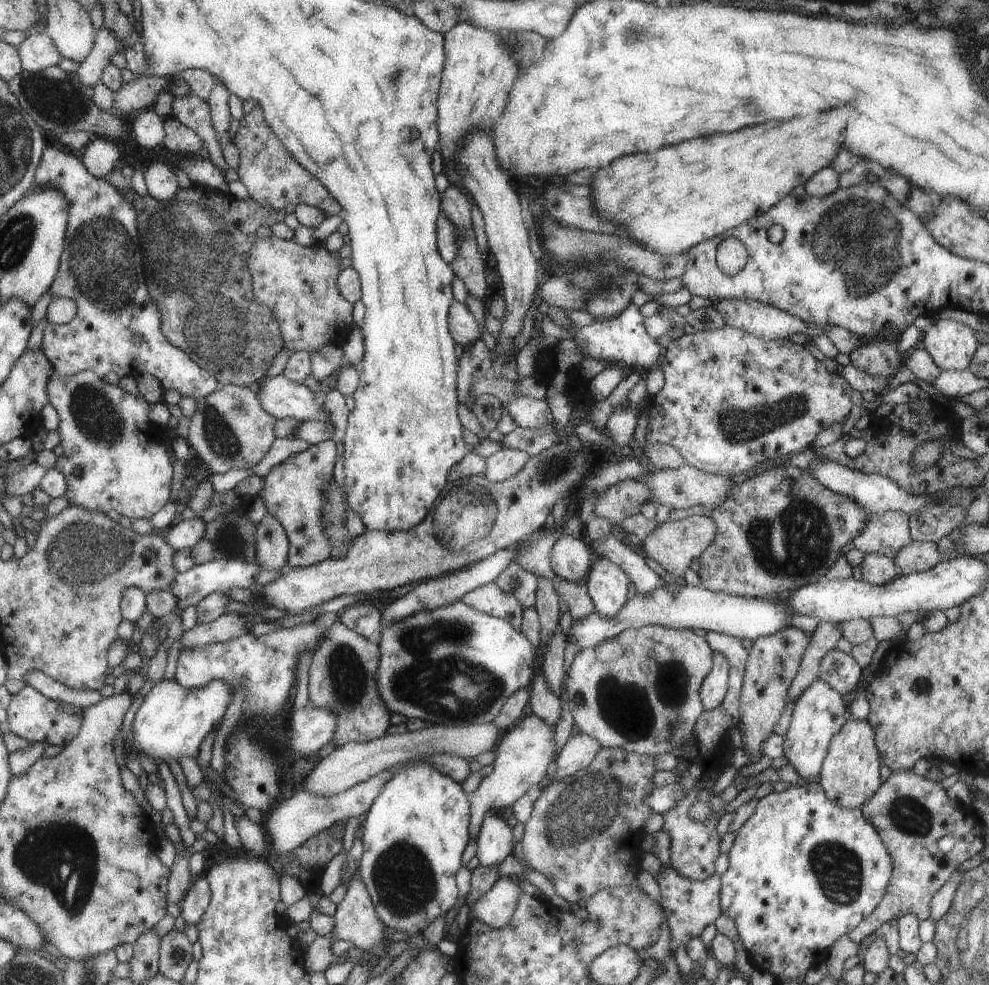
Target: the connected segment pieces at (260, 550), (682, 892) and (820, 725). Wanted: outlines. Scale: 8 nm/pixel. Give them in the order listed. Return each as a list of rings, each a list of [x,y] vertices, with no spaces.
[[[266,513],[256,525],[256,562],[264,570],[287,568],[289,538],[284,527],[272,514]]]
[[[662,865],[655,878],[660,887],[660,905],[663,908],[668,926],[670,928],[669,950],[674,956],[678,946],[688,944],[688,940],[699,937],[708,924],[723,913],[721,906],[722,877],[720,875],[711,876],[710,879],[693,881],[688,877],[680,876],[676,869],[671,866]]]
[[[820,678],[810,683],[810,686],[795,700],[790,726],[784,736],[783,748],[786,758],[798,771],[799,776],[814,778],[820,774],[831,740],[844,726],[846,720],[844,714],[846,710],[844,710],[842,695]]]

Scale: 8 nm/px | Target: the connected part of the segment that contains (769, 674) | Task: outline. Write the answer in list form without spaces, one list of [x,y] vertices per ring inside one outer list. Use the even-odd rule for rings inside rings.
[[[782,627],[774,634],[753,641],[743,680],[742,698],[739,700],[743,724],[742,749],[750,755],[751,763],[757,762],[763,756],[762,743],[772,734],[772,728],[786,706],[786,692],[789,692],[788,688],[791,688],[790,684],[799,672],[804,652],[810,646],[811,639],[800,629]]]

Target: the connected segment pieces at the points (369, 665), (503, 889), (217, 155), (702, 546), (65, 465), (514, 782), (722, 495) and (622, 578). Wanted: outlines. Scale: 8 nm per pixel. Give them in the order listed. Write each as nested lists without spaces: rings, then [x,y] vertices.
[[[339,620],[328,628],[327,639],[314,652],[309,670],[309,703],[314,708],[327,708],[339,721],[336,724],[335,746],[348,741],[368,741],[386,734],[390,710],[384,704],[379,686],[379,666],[383,653],[376,639],[360,636]]]
[[[500,877],[488,892],[469,905],[470,920],[483,920],[493,929],[505,927],[516,910],[522,892],[512,877]]]
[[[194,94],[175,96],[172,116],[200,136],[203,146],[208,150],[209,160],[221,173],[226,173],[230,169],[222,155],[217,132],[211,119],[211,108],[206,100]]]
[[[708,514],[692,515],[657,524],[656,530],[648,538],[644,538],[641,544],[644,548],[644,554],[647,556],[646,558],[658,562],[666,572],[669,572],[680,582],[686,574],[690,562],[694,558],[700,557],[702,552],[707,550],[708,544],[712,544],[716,534],[718,534],[718,525],[715,520],[712,520],[712,517]]]
[[[55,370],[52,374],[51,384],[48,384],[48,394],[51,397],[51,404],[54,404],[62,416],[62,426],[60,426],[60,434],[62,434],[62,446],[65,449],[65,455],[59,458],[57,467],[66,474],[70,490],[68,490],[67,497],[71,501],[71,505],[82,506],[89,510],[96,510],[97,512],[105,513],[118,511],[123,516],[129,517],[131,521],[137,519],[154,516],[164,504],[168,504],[168,500],[172,500],[172,486],[174,485],[174,464],[176,464],[176,456],[172,456],[172,448],[168,448],[169,437],[172,441],[173,434],[166,427],[161,427],[156,424],[156,420],[152,420],[152,404],[144,399],[144,396],[134,396],[130,392],[126,392],[122,386],[110,384],[106,382],[104,377],[98,376],[94,370],[86,370],[76,374],[75,376],[65,376]]]
[[[526,716],[518,726],[512,730],[505,731],[499,739],[496,758],[492,762],[493,770],[489,776],[482,779],[478,788],[472,793],[472,816],[471,835],[472,840],[479,835],[483,827],[484,819],[501,808],[513,805],[524,794],[529,794],[544,776],[547,776],[548,764],[557,757],[559,750],[555,745],[555,726],[549,725],[547,721],[539,716]]]
[[[685,464],[678,469],[655,469],[648,479],[646,486],[652,490],[650,501],[655,504],[668,506],[670,510],[687,509],[691,506],[703,506],[708,511],[718,508],[728,498],[730,490],[735,487],[732,477],[722,474],[711,474]]]
[[[606,557],[596,560],[591,568],[586,586],[596,614],[604,618],[616,618],[628,602],[630,579],[623,568],[612,564]]]

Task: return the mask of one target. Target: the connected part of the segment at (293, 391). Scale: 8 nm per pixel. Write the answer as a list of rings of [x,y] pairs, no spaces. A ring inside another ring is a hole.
[[[280,371],[272,378],[260,379],[258,383],[260,390],[257,394],[264,409],[277,420],[291,417],[301,422],[320,420],[333,424],[330,414],[322,408],[324,404],[308,386],[288,380]]]

